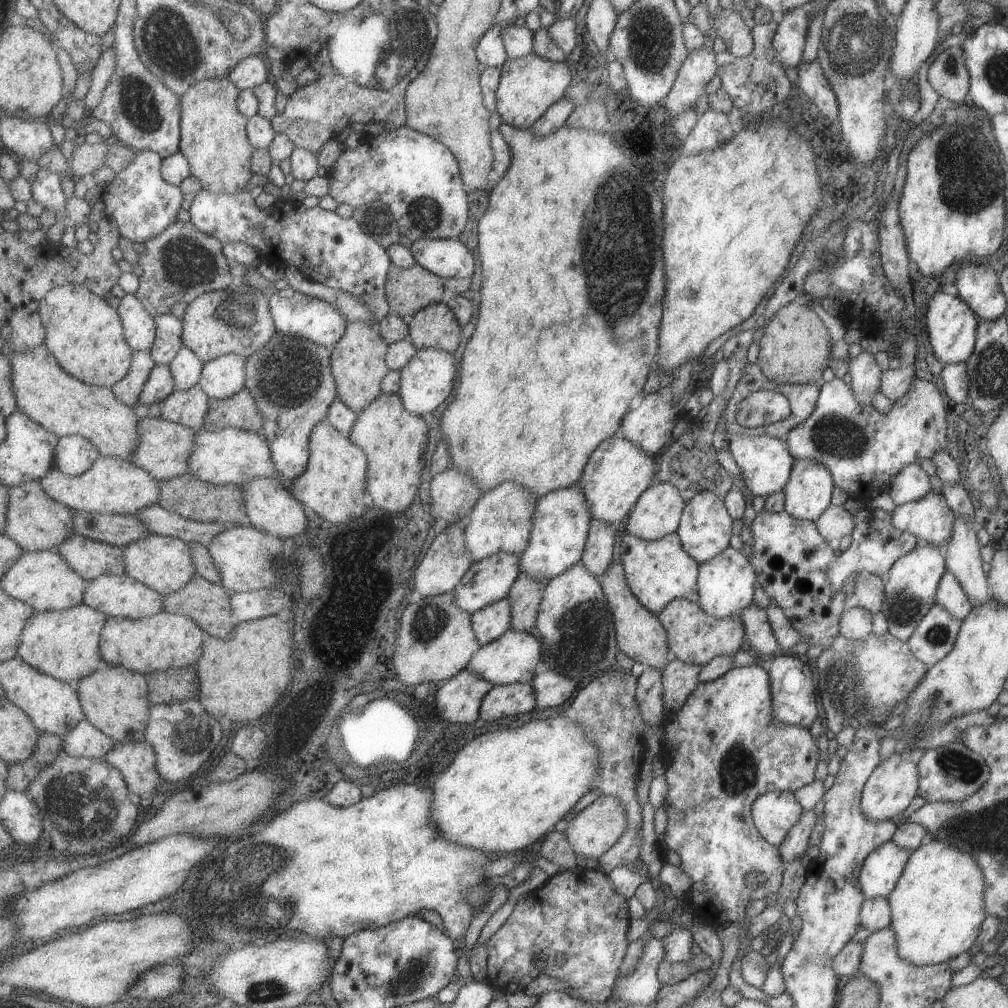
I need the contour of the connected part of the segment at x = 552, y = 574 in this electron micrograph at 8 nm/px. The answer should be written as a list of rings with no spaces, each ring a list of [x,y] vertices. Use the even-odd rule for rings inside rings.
[[[577,484],[544,495],[537,508],[533,540],[522,555],[523,570],[550,582],[574,567],[582,558],[592,519],[587,497]]]

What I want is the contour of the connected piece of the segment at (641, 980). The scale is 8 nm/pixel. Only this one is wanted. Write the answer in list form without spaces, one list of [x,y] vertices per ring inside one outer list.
[[[655,937],[650,939],[645,944],[638,966],[628,976],[618,978],[615,982],[614,1000],[622,1000],[628,1005],[651,1005],[663,987],[657,970],[664,958],[664,941]]]

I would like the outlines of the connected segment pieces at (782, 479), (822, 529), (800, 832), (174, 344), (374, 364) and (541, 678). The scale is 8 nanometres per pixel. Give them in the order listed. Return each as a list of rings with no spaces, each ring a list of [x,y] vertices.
[[[756,431],[731,437],[730,448],[734,460],[740,467],[744,484],[754,497],[770,496],[782,491],[788,484],[795,458],[785,441]]]
[[[830,505],[814,521],[818,532],[830,543],[836,544],[855,529],[855,518],[843,505]]]
[[[820,801],[812,810],[805,810],[801,819],[787,832],[784,840],[777,846],[784,864],[802,858],[809,846],[810,833],[816,822],[816,814],[825,810],[824,801]]]
[[[173,312],[157,317],[159,336],[151,350],[158,365],[170,365],[185,345],[185,322]]]
[[[364,321],[350,323],[347,335],[333,349],[333,367],[339,384],[339,396],[359,415],[366,412],[385,392],[383,382],[391,371],[387,361],[389,350],[390,343],[380,328]]]
[[[547,668],[544,673],[538,675],[533,685],[537,692],[539,706],[543,708],[549,706],[558,708],[576,694],[576,680],[554,668]]]

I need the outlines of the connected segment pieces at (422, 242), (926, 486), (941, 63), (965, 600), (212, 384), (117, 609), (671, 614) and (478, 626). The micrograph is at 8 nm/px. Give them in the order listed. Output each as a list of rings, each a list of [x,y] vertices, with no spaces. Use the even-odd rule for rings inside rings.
[[[420,239],[412,249],[418,262],[443,278],[472,278],[478,272],[474,252],[458,239]]]
[[[912,463],[906,465],[900,473],[896,474],[891,482],[891,487],[888,487],[886,492],[896,505],[918,500],[933,491],[929,478],[928,473],[918,463]]]
[[[961,45],[944,49],[928,69],[927,78],[939,96],[962,104],[969,92],[970,75]]]
[[[949,570],[940,579],[936,600],[961,622],[968,616],[973,607],[966,591]]]
[[[232,353],[205,363],[201,380],[204,390],[217,399],[227,399],[247,387],[247,357]]]
[[[128,573],[125,575],[102,575],[93,581],[85,594],[86,604],[99,609],[100,612],[111,618],[116,616],[126,616],[128,619],[151,617],[165,610],[164,600],[165,596],[161,592],[140,582]]]
[[[674,599],[657,617],[667,632],[671,656],[682,662],[704,666],[717,656],[734,655],[745,648],[745,626],[738,614],[716,618],[704,612],[699,603],[690,602],[688,599]]]
[[[504,599],[475,612],[473,621],[480,642],[489,645],[514,628],[512,601]]]

